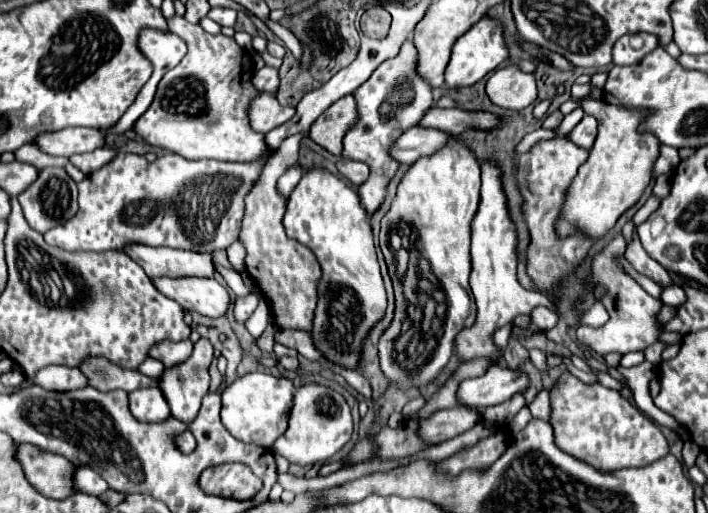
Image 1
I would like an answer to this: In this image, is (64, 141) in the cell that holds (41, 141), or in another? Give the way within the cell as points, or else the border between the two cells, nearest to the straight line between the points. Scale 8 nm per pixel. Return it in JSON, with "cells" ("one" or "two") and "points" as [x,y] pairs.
{"cells":"one","points":[[54,138]]}

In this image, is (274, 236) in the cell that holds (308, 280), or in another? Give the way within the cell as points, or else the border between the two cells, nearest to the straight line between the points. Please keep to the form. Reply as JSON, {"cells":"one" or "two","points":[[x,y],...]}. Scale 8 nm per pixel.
{"cells":"one","points":[[292,273],[274,256]]}

